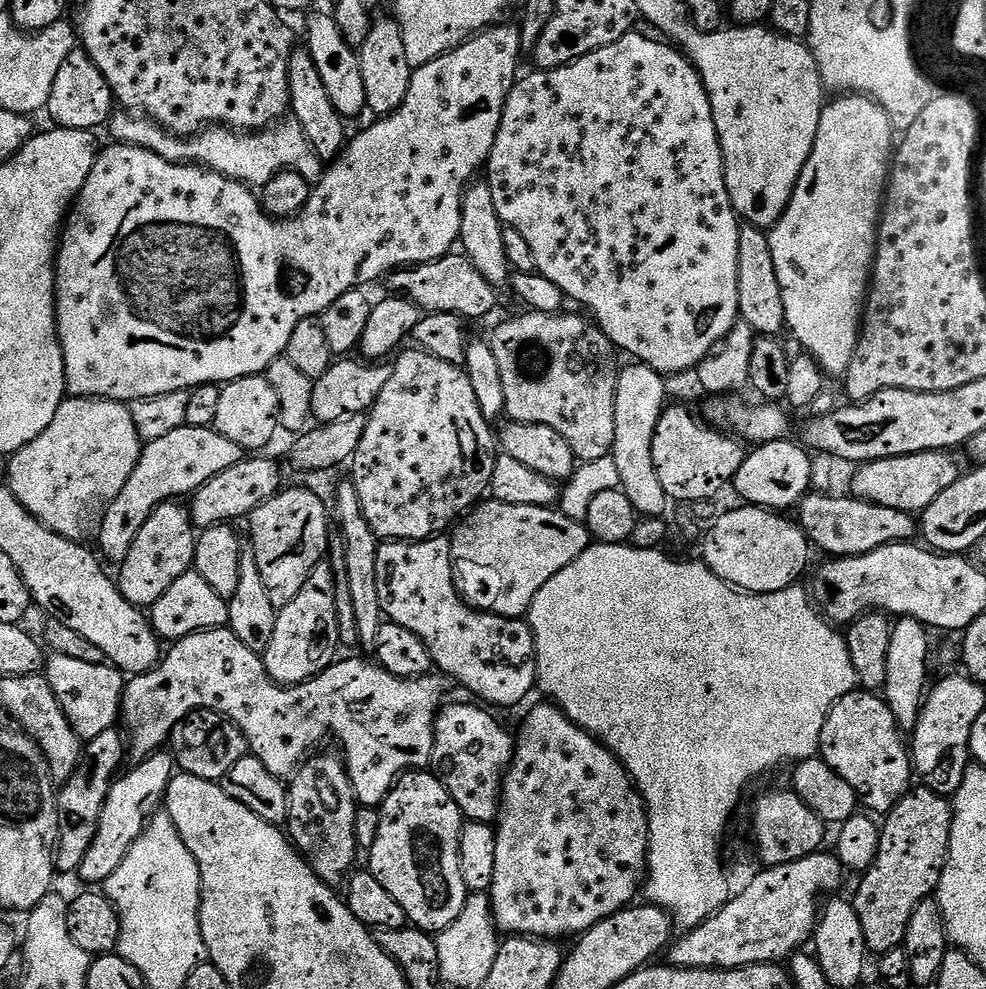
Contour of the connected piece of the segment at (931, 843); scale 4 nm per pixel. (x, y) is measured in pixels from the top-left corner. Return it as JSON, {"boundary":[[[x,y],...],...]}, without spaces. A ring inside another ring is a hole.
{"boundary":[[[923,786],[913,787],[893,806],[892,811],[883,817],[879,829],[880,846],[876,860],[859,878],[854,903],[858,922],[862,922],[862,934],[866,938],[869,953],[883,954],[903,945],[910,918],[923,900],[929,899],[939,889],[940,879],[948,861],[950,838],[952,837],[952,806],[945,797],[934,794]]]}

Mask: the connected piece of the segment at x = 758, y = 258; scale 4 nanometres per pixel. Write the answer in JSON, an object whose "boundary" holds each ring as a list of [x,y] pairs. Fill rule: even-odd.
{"boundary":[[[744,224],[738,234],[738,306],[740,320],[749,323],[756,334],[779,337],[786,328],[786,306],[782,302],[782,286],[778,282],[778,270],[774,270],[774,254],[770,254],[768,232],[752,224]]]}

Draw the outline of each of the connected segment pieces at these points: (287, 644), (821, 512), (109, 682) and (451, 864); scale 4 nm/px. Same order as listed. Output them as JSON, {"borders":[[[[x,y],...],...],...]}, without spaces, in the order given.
{"borders":[[[[322,562],[318,566],[314,566],[310,578],[306,578],[306,586],[302,586],[302,590],[298,590],[298,594],[294,597],[294,602],[290,602],[277,611],[274,634],[270,637],[270,646],[266,646],[266,650],[262,653],[262,659],[270,678],[275,684],[291,686],[304,684],[310,677],[322,675],[329,666],[336,663],[340,651],[336,579],[334,578],[332,565]]],[[[813,491],[798,505],[798,523],[815,547],[821,548],[832,558],[841,556],[865,556],[887,544],[912,542],[918,536],[918,524],[913,513],[890,510],[886,506],[857,500],[851,495],[832,496]]],[[[52,654],[46,660],[46,675],[50,690],[54,690],[54,698],[58,698],[58,706],[62,706],[80,741],[87,742],[98,738],[98,734],[106,734],[106,730],[121,719],[120,703],[124,697],[126,676],[120,669],[107,662],[81,662],[78,658],[66,658],[66,654]]],[[[428,770],[405,772],[390,790],[390,794],[384,799],[379,810],[380,821],[378,822],[378,838],[374,842],[374,846],[367,853],[367,871],[372,872],[374,878],[378,878],[378,882],[382,882],[382,886],[386,886],[386,891],[397,900],[398,906],[402,906],[402,910],[406,910],[409,921],[411,921],[415,927],[421,928],[423,932],[429,934],[439,934],[443,928],[450,926],[450,922],[454,922],[454,918],[458,918],[458,914],[462,914],[462,906],[466,906],[466,898],[470,894],[466,882],[462,878],[462,866],[460,865],[460,835],[466,823],[464,815],[458,810],[454,798],[450,798],[446,786],[442,786],[440,779]]]]}

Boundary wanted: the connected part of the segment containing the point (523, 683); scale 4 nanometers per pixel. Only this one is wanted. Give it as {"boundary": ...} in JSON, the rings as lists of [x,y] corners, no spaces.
{"boundary":[[[447,535],[433,536],[431,540],[381,543],[378,550],[378,602],[382,602],[385,617],[393,624],[406,626],[410,634],[418,634],[418,638],[426,642],[426,650],[430,650],[433,665],[449,681],[457,680],[466,691],[473,692],[477,701],[488,706],[497,704],[500,708],[512,708],[537,687],[536,643],[527,619],[515,620],[477,612],[465,602],[452,577],[452,541]]]}

